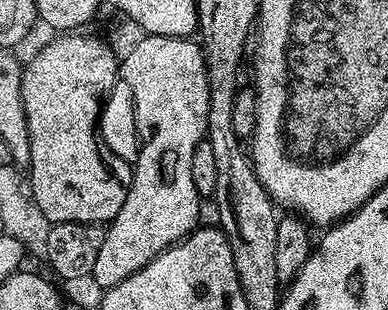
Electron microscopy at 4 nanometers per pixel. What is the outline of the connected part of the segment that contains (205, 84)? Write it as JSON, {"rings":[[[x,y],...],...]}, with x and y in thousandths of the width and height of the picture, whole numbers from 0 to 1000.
{"rings":[[[389,110],[363,119],[363,132],[351,129],[332,174],[314,181],[302,216],[304,252],[330,271],[343,287],[351,416],[361,448],[356,513],[340,535],[338,590],[327,610],[325,642],[312,661],[312,677],[294,706],[273,729],[271,774],[260,784],[260,800],[250,810],[250,839],[240,848],[240,874],[229,884],[232,903],[242,903],[263,935],[278,935],[302,913],[317,910],[332,887],[348,884],[369,858],[379,858],[405,823],[428,810],[438,790],[454,790],[472,768],[503,748],[513,713],[513,658],[518,639],[508,603],[497,603],[497,487],[531,445],[534,387],[539,384],[539,255],[534,252],[534,206],[523,187],[523,148],[510,129],[492,119],[415,119]]]}

